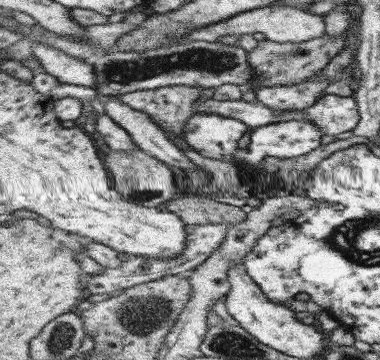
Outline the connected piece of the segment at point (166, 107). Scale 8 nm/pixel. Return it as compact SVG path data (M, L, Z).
M170 85L150 90L132 91L118 96L137 111L148 113L164 130L184 137L185 124L193 117L193 103L204 87Z

